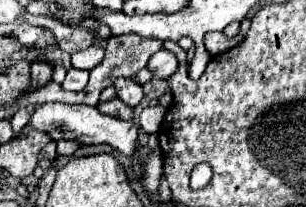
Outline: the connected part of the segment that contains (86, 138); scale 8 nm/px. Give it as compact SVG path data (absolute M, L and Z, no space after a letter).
M41 104L37 110L31 114L27 126L49 132L53 140L77 140L81 144L109 144L115 150L123 152L125 156L133 154L133 146L137 142L137 126L135 122L123 122L119 118L111 118L101 114L95 106L85 106L85 104Z

